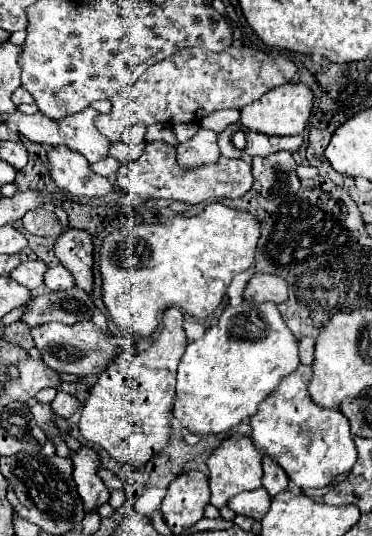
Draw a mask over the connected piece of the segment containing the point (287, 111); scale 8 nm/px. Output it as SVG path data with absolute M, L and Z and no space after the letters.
M283 84L283 86L271 88L259 100L245 106L241 110L239 122L245 128L261 132L261 134L295 136L295 134L303 134L305 124L307 124L307 120L311 116L311 108L313 108L313 92L305 84Z

